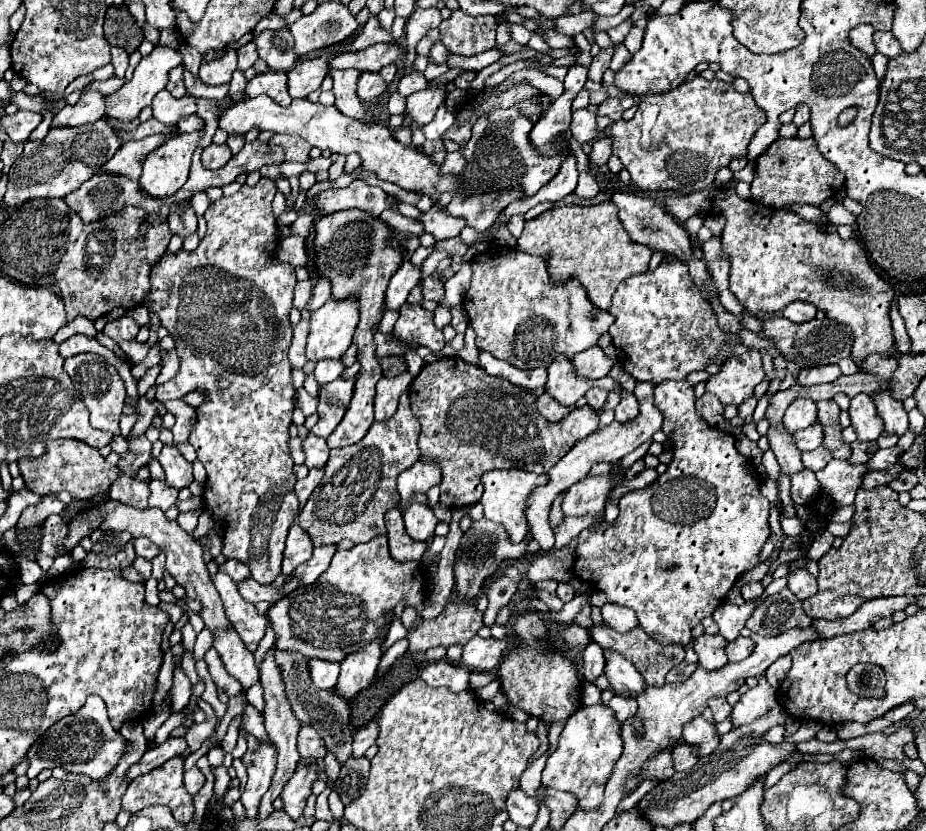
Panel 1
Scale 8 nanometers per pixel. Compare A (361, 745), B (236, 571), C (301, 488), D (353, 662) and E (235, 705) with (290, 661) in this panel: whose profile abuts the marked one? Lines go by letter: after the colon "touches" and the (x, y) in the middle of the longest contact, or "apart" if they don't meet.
A: touches (351, 742)
B: apart
C: apart
D: touches (340, 695)
E: apart

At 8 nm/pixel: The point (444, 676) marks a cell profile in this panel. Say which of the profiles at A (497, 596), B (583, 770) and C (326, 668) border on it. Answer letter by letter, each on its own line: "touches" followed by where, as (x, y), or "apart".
A: apart
B: apart
C: apart

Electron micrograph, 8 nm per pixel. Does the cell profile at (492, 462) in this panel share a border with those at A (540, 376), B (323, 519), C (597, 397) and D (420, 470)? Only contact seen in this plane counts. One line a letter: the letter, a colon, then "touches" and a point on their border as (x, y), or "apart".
A: touches (509, 381)
B: touches (418, 421)
C: touches (593, 409)
D: touches (437, 464)

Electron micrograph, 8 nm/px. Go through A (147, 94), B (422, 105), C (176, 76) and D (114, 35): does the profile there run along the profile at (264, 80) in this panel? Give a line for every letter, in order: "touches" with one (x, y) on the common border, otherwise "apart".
A: apart
B: apart
C: apart
D: apart

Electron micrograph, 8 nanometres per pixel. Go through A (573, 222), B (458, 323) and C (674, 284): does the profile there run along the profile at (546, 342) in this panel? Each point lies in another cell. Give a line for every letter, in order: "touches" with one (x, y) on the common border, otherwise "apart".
A: touches (565, 279)
B: touches (465, 313)
C: touches (614, 320)

